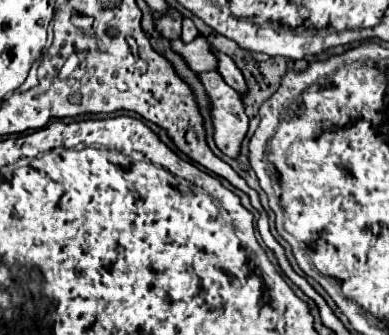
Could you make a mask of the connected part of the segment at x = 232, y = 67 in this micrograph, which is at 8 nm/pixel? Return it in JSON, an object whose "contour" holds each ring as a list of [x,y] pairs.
{"contour":[[[215,52],[217,54],[217,60],[219,60],[219,74],[223,76],[223,80],[229,84],[229,86],[233,86],[239,94],[247,94],[247,82],[245,82],[245,78],[243,78],[243,74],[239,72],[239,68],[237,68],[237,64],[227,56],[227,54],[223,54],[223,52]]]}

